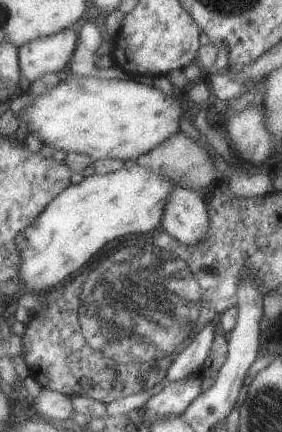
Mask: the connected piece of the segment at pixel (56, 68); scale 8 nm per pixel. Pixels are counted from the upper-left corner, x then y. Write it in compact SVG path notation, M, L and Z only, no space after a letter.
M65 27L54 35L39 35L18 48L20 74L30 83L47 73L63 75L75 50L77 36Z

